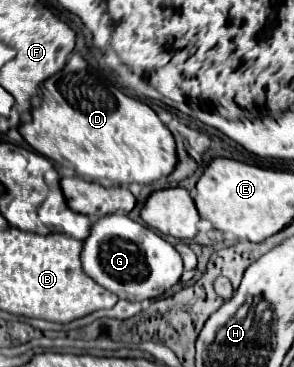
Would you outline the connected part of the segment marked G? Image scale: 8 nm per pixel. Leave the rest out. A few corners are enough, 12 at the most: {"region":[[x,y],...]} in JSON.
{"region":[[124,212],[92,224],[82,270],[128,302],[182,276],[172,244]]}

